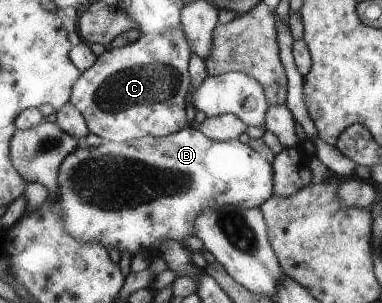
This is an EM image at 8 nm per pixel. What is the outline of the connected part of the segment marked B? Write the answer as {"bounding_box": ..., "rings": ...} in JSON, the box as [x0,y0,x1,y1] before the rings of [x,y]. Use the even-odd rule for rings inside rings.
{"bounding_box":[49,125,273,260],"rings":[[[185,125],[181,130],[170,133],[166,136],[155,137],[146,135],[137,139],[132,139],[126,142],[114,142],[104,140],[98,146],[87,146],[81,143],[77,148],[73,149],[70,154],[61,160],[58,165],[57,186],[54,187],[53,195],[49,195],[51,201],[57,202],[57,207],[60,208],[60,216],[62,219],[65,231],[73,237],[82,239],[86,242],[95,242],[101,244],[108,249],[115,249],[119,253],[122,260],[128,260],[137,254],[137,251],[146,250],[157,255],[157,247],[167,240],[181,242],[184,237],[193,236],[192,226],[196,216],[200,210],[213,208],[216,205],[233,205],[240,208],[254,208],[263,203],[264,199],[270,197],[273,191],[272,175],[273,168],[269,161],[264,161],[259,157],[260,153],[253,151],[247,144],[239,142],[239,140],[231,141],[212,141],[205,137],[200,131]]]}

